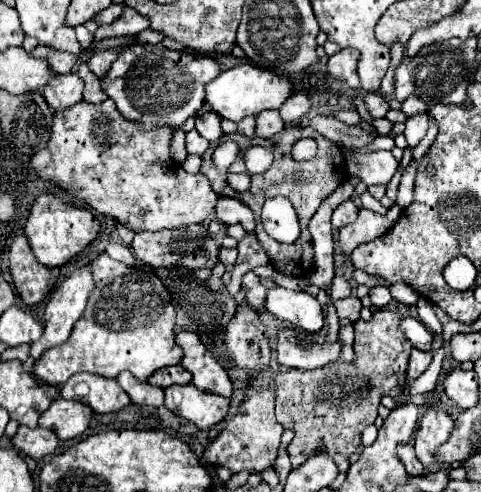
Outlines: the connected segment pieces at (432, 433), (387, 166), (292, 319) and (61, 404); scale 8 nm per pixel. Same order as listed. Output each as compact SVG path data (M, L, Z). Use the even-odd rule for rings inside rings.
M428 407L414 437L414 451L424 467L432 469L438 465L434 459L434 451L438 445L448 441L452 429L454 429L454 421L446 411Z
M372 151L366 155L352 155L346 161L346 169L350 175L360 177L366 185L386 185L394 177L398 161L390 151Z
M284 287L268 289L266 309L278 319L288 321L308 333L316 333L326 325L324 309L316 301L316 297L308 293L290 291Z
M54 401L48 411L40 415L40 427L52 429L58 439L74 439L82 435L92 419L92 409L80 401Z

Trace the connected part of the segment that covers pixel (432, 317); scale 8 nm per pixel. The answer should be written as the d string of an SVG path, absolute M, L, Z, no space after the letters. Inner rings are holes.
M424 297L419 298L416 306L420 321L424 323L427 328L432 328L432 332L435 334L434 347L432 347L432 351L436 351L436 349L442 345L442 324L432 309L432 303L427 301Z

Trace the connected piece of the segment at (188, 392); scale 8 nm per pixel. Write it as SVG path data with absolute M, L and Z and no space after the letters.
M192 383L172 385L164 391L166 391L166 407L174 415L194 423L198 429L210 429L228 415L228 407L230 407L228 399L220 395L204 393L196 389Z

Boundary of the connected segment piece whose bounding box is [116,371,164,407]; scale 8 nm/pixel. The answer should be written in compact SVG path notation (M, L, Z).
M128 371L120 373L116 379L118 379L120 387L130 395L132 403L136 403L136 405L150 405L150 407L164 405L164 391L160 387L154 387L150 383L144 383L144 381L138 381Z

